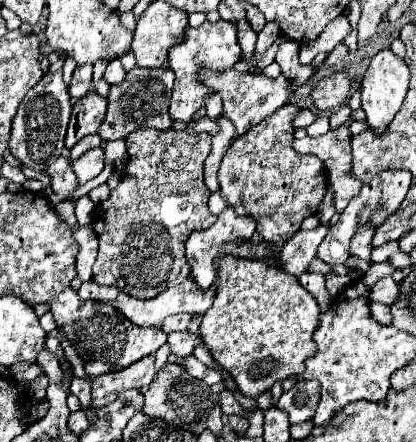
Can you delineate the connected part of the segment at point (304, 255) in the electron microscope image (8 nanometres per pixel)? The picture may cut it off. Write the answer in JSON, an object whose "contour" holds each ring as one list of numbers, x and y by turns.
{"contour":[[330,224,318,226,316,230,298,230,290,240,286,240,282,246,282,254,284,254,282,268,288,274,300,276,316,256,316,246,322,242,328,228]]}

